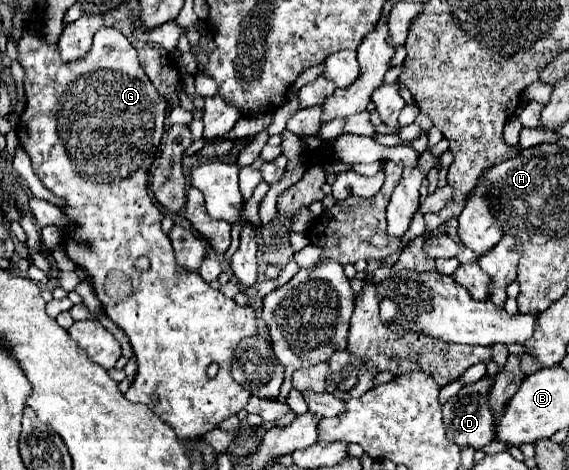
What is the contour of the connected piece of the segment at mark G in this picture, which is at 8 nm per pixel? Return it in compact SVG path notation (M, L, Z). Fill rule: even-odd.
M33 22L33 24L27 24L25 30L23 30L23 36L21 36L21 42L17 44L17 50L19 50L19 64L25 68L27 76L25 76L25 96L27 96L27 106L23 110L23 114L19 116L19 124L17 124L17 136L19 136L19 142L21 146L25 148L25 152L29 154L31 162L33 162L33 170L35 174L41 178L41 182L57 196L57 198L63 198L65 200L65 206L61 208L63 210L63 216L71 222L67 228L65 228L65 238L71 240L71 242L65 242L65 254L67 258L83 272L89 274L89 282L95 290L95 296L99 298L99 302L103 304L103 310L105 314L127 334L129 342L131 342L131 348L133 348L133 354L137 358L137 376L131 384L131 388L127 390L125 398L131 400L131 402L141 402L141 404L149 404L151 410L163 420L167 422L177 434L179 438L201 438L205 432L213 430L221 420L229 418L231 414L237 414L241 408L245 408L247 400L249 400L249 392L239 386L239 382L233 380L231 376L231 364L233 364L233 352L237 348L237 344L243 340L243 338L249 338L249 336L255 336L257 334L257 312L255 308L251 306L239 306L233 298L227 298L223 296L219 290L213 290L197 272L189 272L189 270L183 270L177 260L175 260L175 254L173 254L173 246L171 246L171 240L169 236L161 230L161 220L163 220L163 212L159 208L159 204L155 202L155 198L149 194L149 188L147 188L147 176L149 176L149 168L151 164L155 162L157 158L157 150L159 150L159 142L161 142L161 136L163 136L163 122L165 122L165 112L167 112L167 102L165 98L157 92L157 88L149 82L147 74L141 70L139 66L139 60L137 60L137 50L131 46L131 42L115 28L103 28L103 42L99 42L99 48L91 48L87 58L79 58L75 62L65 62L61 60L59 56L59 48L55 42L47 42L47 38L41 34L39 30L39 22ZM139 256L147 256L149 262L151 262L151 268L141 272L135 268L135 258ZM211 362L217 362L219 364L219 374L215 378L207 378L207 366Z

